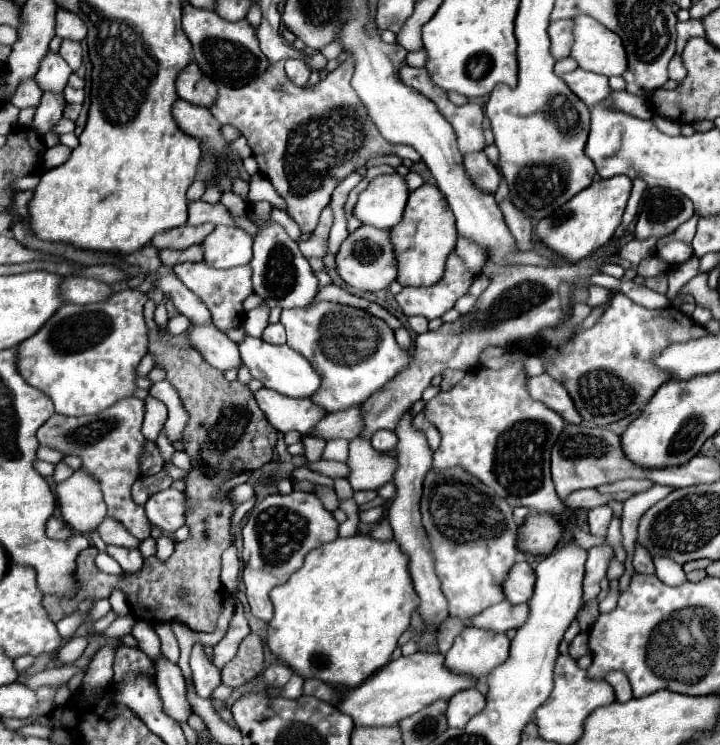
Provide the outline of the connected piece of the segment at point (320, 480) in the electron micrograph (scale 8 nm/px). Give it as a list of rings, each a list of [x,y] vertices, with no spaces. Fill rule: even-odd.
[[[299,467],[291,472],[291,478],[294,480],[307,480],[314,484],[322,486],[333,487],[334,482],[331,477],[324,476],[320,473],[311,471],[307,467]]]

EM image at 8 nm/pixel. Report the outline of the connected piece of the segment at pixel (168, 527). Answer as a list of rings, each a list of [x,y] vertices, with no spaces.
[[[171,487],[152,495],[146,503],[146,517],[170,535],[184,525],[184,492]]]

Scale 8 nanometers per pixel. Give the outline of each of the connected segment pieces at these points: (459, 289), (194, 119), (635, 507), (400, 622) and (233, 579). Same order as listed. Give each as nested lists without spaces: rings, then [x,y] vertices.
[[[456,249],[448,255],[446,271],[436,285],[430,287],[404,287],[396,301],[406,317],[424,315],[426,319],[442,317],[454,307],[454,303],[468,293],[474,281],[474,273],[458,257]]]
[[[178,99],[178,103],[174,103],[174,119],[180,125],[180,129],[188,135],[194,135],[202,141],[204,147],[204,155],[202,155],[202,163],[200,163],[200,171],[198,177],[210,185],[214,183],[222,193],[232,191],[230,187],[230,179],[238,179],[240,177],[240,169],[242,169],[242,159],[238,159],[238,153],[230,147],[230,143],[222,137],[220,133],[220,123],[214,119],[214,115],[210,115],[210,111],[206,107],[198,107],[192,105],[184,99]]]
[[[654,485],[652,489],[632,495],[628,501],[624,501],[624,509],[622,509],[622,545],[628,557],[634,555],[634,541],[636,541],[636,531],[638,531],[638,523],[642,519],[642,515],[660,499],[668,497],[674,491],[674,487],[662,487],[662,485]]]
[[[372,535],[338,537],[310,551],[302,569],[298,569],[288,583],[274,587],[270,593],[274,605],[274,617],[268,623],[270,651],[304,679],[316,677],[330,685],[358,687],[390,661],[398,637],[410,627],[412,613],[418,609],[420,601],[412,587],[408,563],[408,555],[402,553],[394,539],[378,541]]]
[[[230,547],[222,555],[222,583],[228,593],[238,591],[238,573],[240,573],[240,561],[236,555],[236,547]]]

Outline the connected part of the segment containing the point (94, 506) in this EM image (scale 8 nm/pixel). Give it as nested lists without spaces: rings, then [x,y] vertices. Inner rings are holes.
[[[74,471],[66,481],[56,487],[58,503],[64,521],[78,533],[88,533],[98,527],[106,515],[102,487],[88,471]]]

